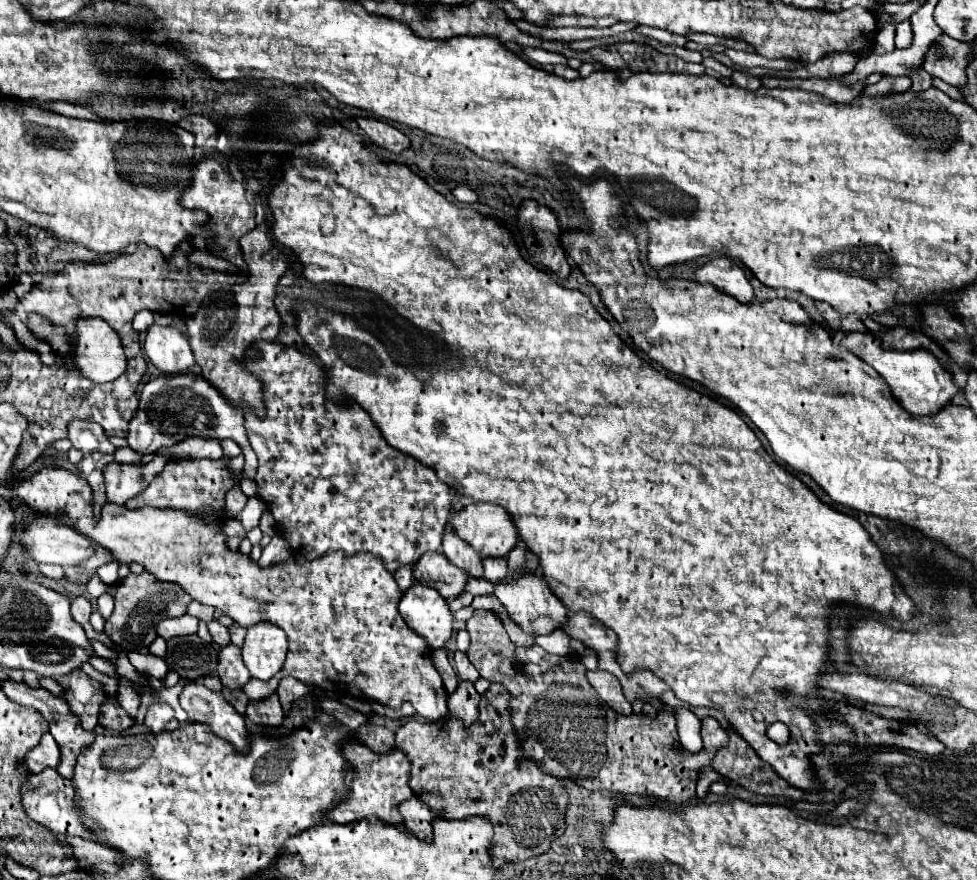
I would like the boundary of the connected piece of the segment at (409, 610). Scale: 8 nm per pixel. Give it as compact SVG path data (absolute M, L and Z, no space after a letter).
M413 583L401 597L399 613L415 633L425 637L431 649L443 647L453 633L455 617L437 589Z

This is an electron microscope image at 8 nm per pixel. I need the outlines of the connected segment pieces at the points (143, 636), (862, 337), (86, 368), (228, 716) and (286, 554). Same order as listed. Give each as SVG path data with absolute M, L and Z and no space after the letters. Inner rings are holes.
M141 573L141 575L129 575L125 579L125 583L121 583L117 587L115 593L115 609L109 617L109 621L105 623L105 633L121 647L127 651L133 649L141 649L147 647L155 637L155 627L159 625L161 619L165 617L181 617L187 613L187 605L193 599L189 597L189 593L185 593L185 589L179 589L179 585L169 585L163 581L157 581L157 577L149 575L149 573Z
M851 333L847 335L847 345L849 351L853 351L859 359L869 363L889 385L895 401L909 413L915 413L917 416L929 415L936 413L945 407L953 395L959 391L955 385L953 373L937 361L935 355L923 349L911 349L911 351L883 351L877 355L879 341L871 333Z
M27 317L27 327L29 331L39 337L41 341L49 343L49 347L53 349L53 353L69 367L77 369L83 377L95 381L95 383L113 382L117 377L125 373L127 360L121 347L121 337L117 331L113 331L103 319L95 317L95 319L87 319L87 317L79 317L75 321L75 331L73 335L67 335L65 329L61 329L59 325L49 325L49 321L45 321L45 317Z
M191 681L183 687L179 703L189 713L189 721L207 723L215 735L229 741L237 751L249 751L249 731L245 719L223 699L221 693L209 691L203 683Z
M275 535L271 539L271 543L263 549L263 555L259 559L259 565L261 567L269 567L269 565L277 565L285 559L291 557L291 551L289 551L289 543L281 537L281 535Z

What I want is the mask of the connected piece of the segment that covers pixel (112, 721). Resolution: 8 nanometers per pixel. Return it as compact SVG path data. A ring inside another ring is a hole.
M109 697L101 707L99 725L103 725L109 733L121 733L123 729L129 729L133 725L133 719L125 713L125 709L121 709L115 697Z

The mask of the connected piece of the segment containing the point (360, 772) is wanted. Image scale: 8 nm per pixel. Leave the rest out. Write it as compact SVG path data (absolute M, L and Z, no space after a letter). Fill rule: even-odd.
M347 743L343 755L353 761L353 785L351 785L351 793L335 807L327 813L329 819L333 819L335 823L351 823L357 819L367 819L367 817L377 817L379 821L391 823L391 825L399 825L403 819L397 811L397 805L409 797L413 797L413 791L409 789L409 759L406 755L394 749L387 754L377 754L370 750L363 743Z

